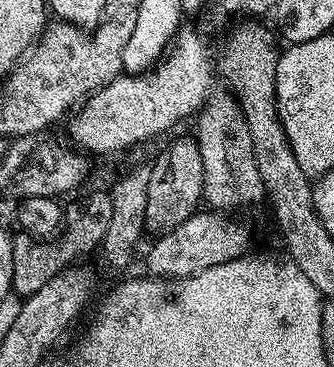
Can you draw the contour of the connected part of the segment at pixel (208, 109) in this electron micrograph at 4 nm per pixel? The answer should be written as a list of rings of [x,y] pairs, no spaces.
[[[230,93],[215,95],[202,104],[198,112],[199,135],[197,142],[203,166],[203,199],[206,206],[216,213],[239,213],[242,207],[251,207],[254,203],[263,203],[265,192],[261,173],[257,169],[257,161],[253,157],[253,133],[249,133],[249,121],[245,121],[245,113],[238,99]]]

